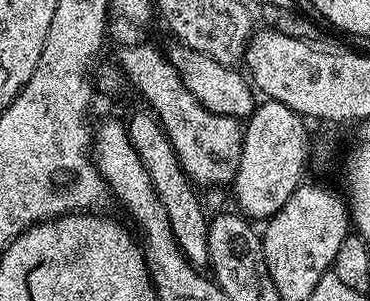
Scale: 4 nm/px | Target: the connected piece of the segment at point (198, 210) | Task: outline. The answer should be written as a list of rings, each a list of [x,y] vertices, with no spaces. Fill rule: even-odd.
[[[146,113],[135,114],[131,119],[126,119],[127,135],[139,149],[141,164],[145,164],[145,170],[149,172],[149,178],[153,180],[153,186],[157,188],[157,196],[161,196],[161,204],[165,204],[165,212],[169,215],[169,226],[173,228],[179,249],[192,266],[206,267],[210,256],[207,243],[210,230],[209,214],[203,211],[203,202],[199,199],[200,191],[196,189],[191,179],[187,177],[187,173],[181,168],[173,152],[173,144],[169,144],[167,133],[163,131],[158,118],[154,113]]]

